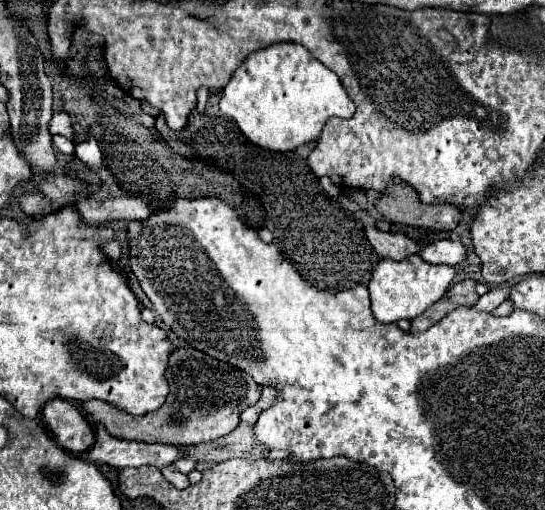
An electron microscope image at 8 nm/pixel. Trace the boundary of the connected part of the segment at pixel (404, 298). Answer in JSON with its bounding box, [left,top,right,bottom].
[369,254,455,324]

